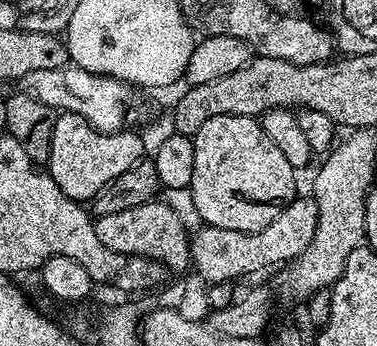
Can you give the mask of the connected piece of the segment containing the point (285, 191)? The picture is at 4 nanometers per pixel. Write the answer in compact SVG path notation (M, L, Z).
M213 115L195 132L193 138L193 179L189 196L195 204L195 213L203 225L221 227L225 231L259 233L261 227L269 227L273 219L290 201L295 200L297 171L281 155L281 150L265 135L260 122L245 115Z

